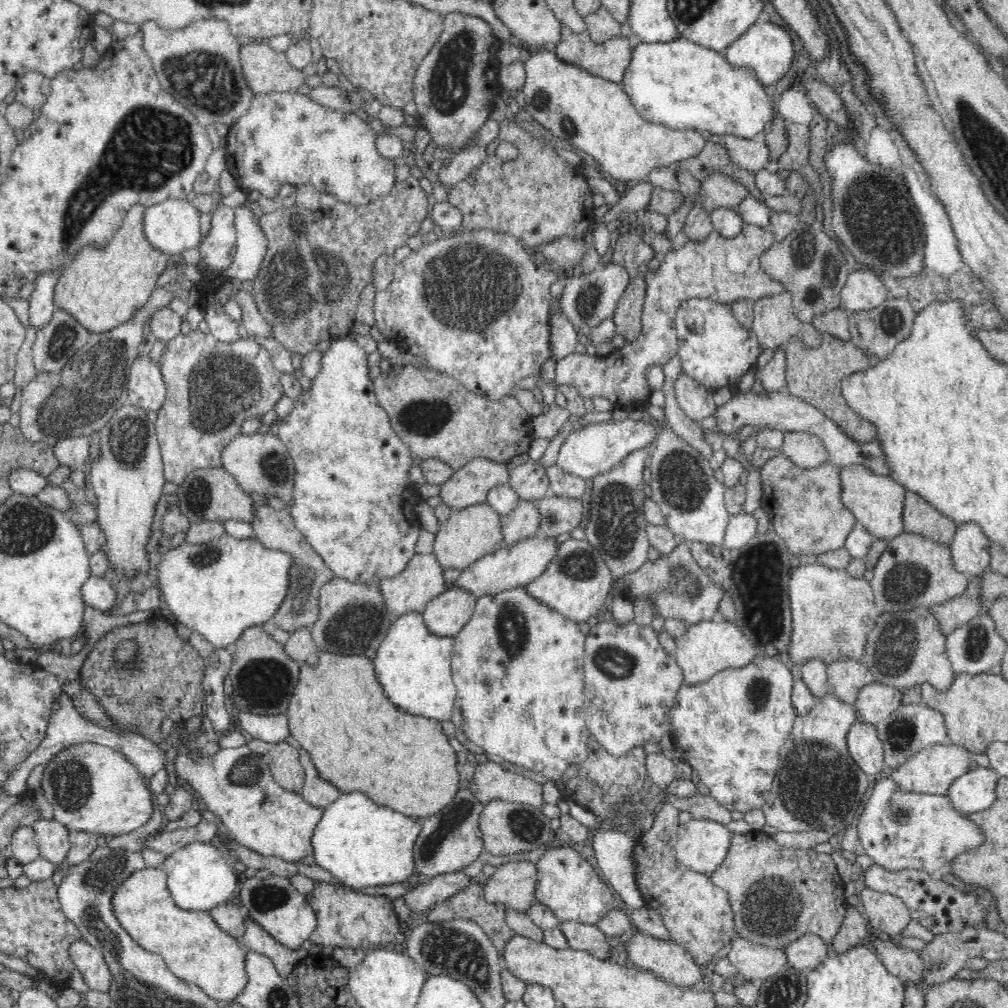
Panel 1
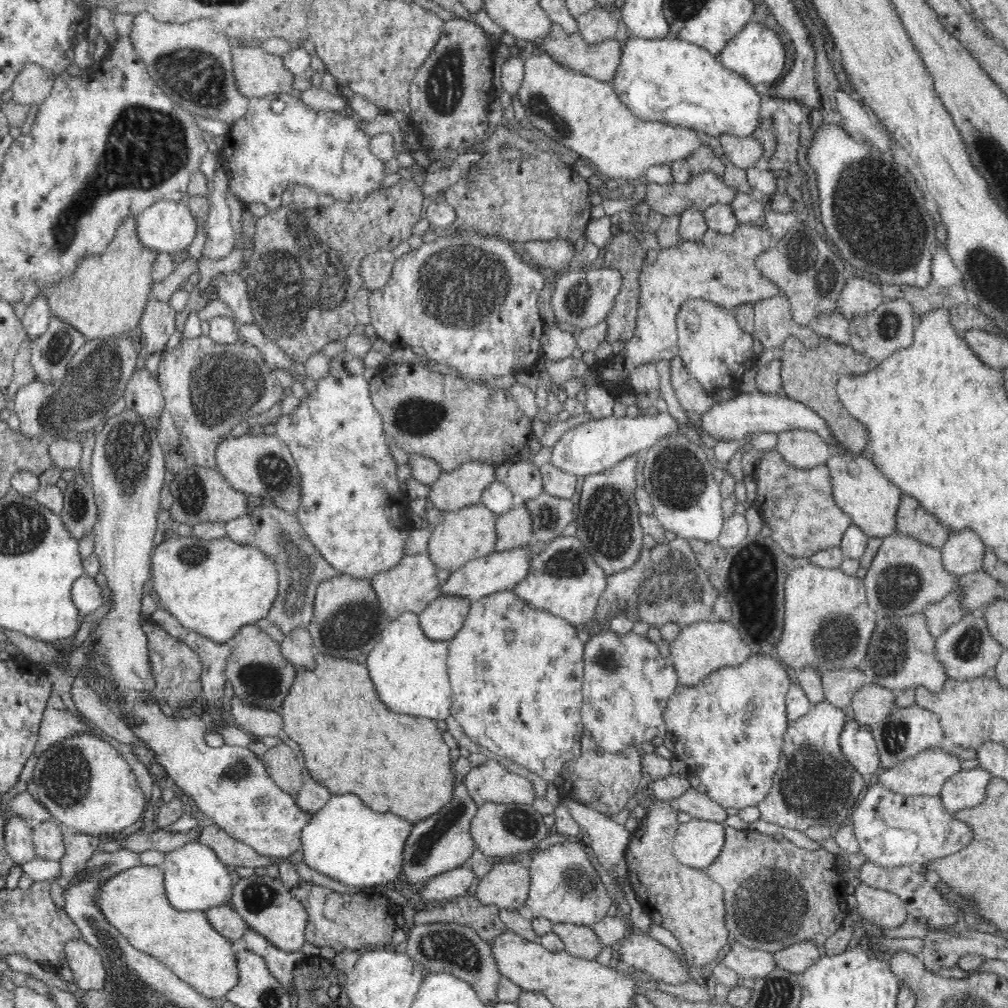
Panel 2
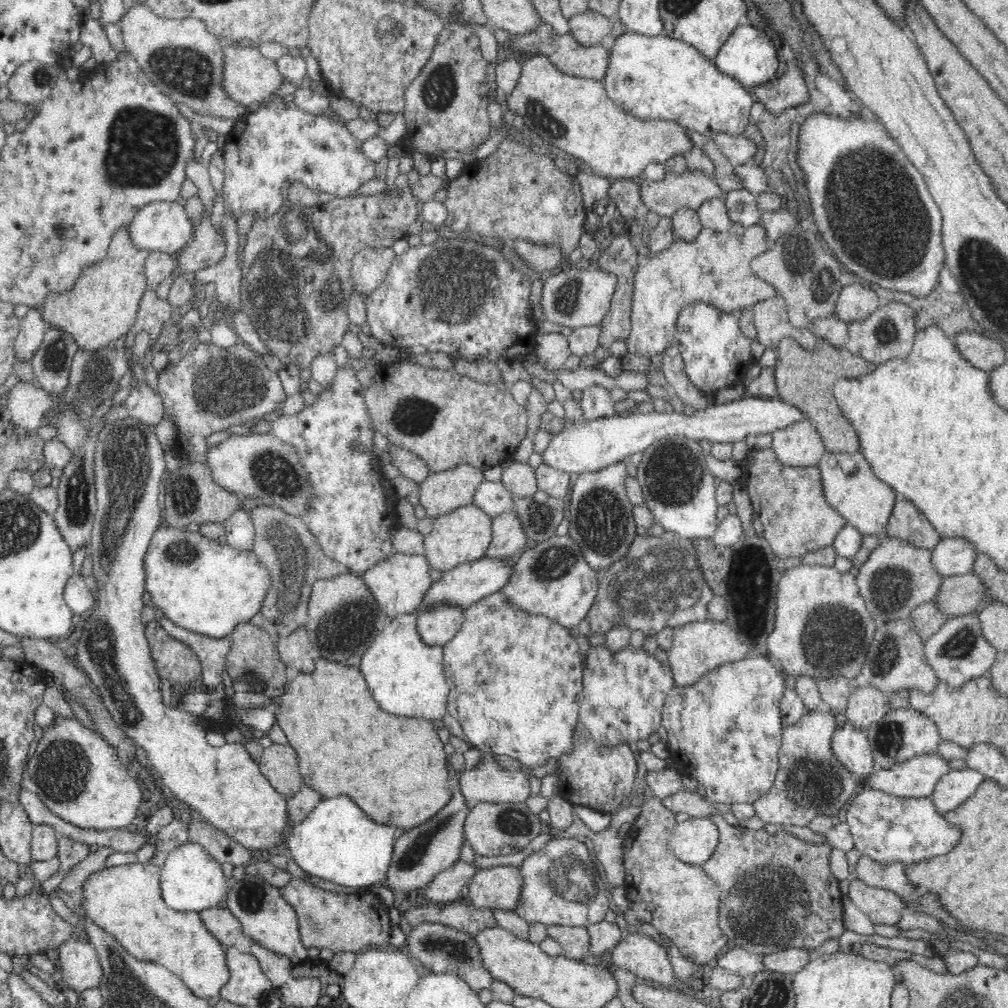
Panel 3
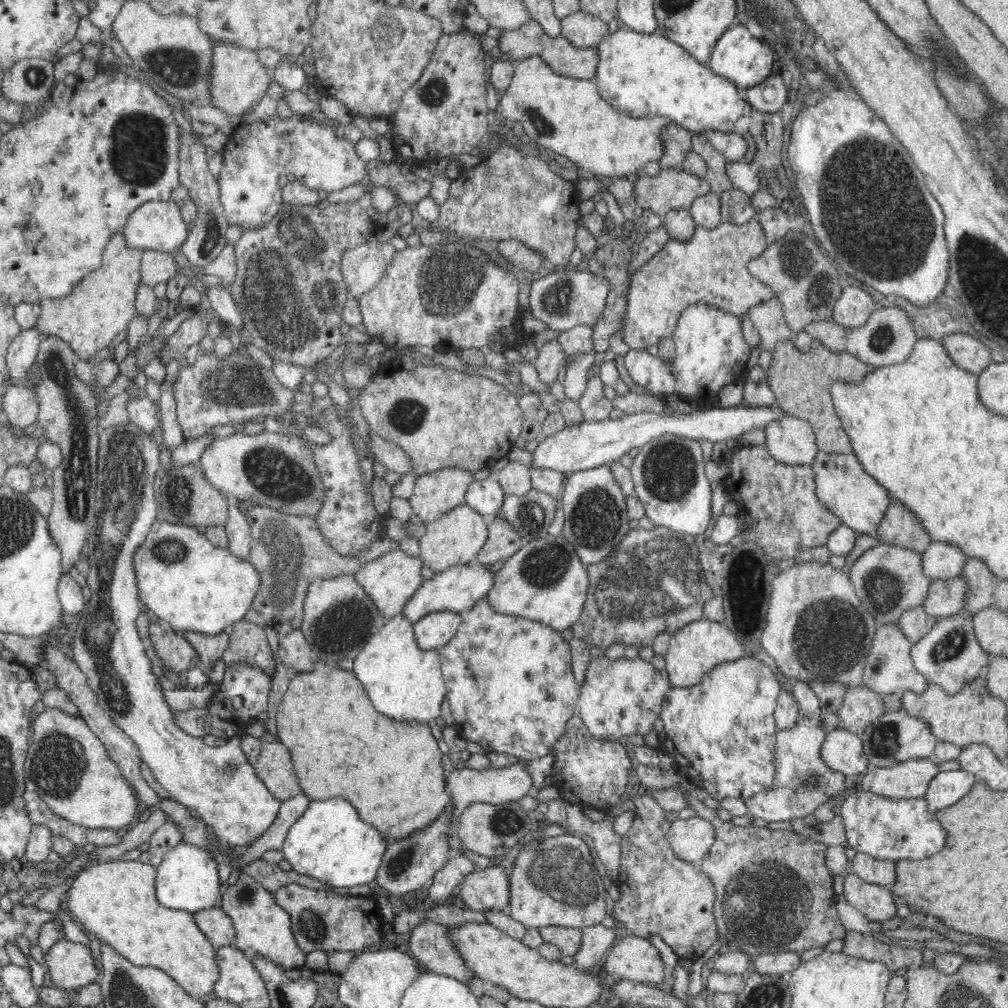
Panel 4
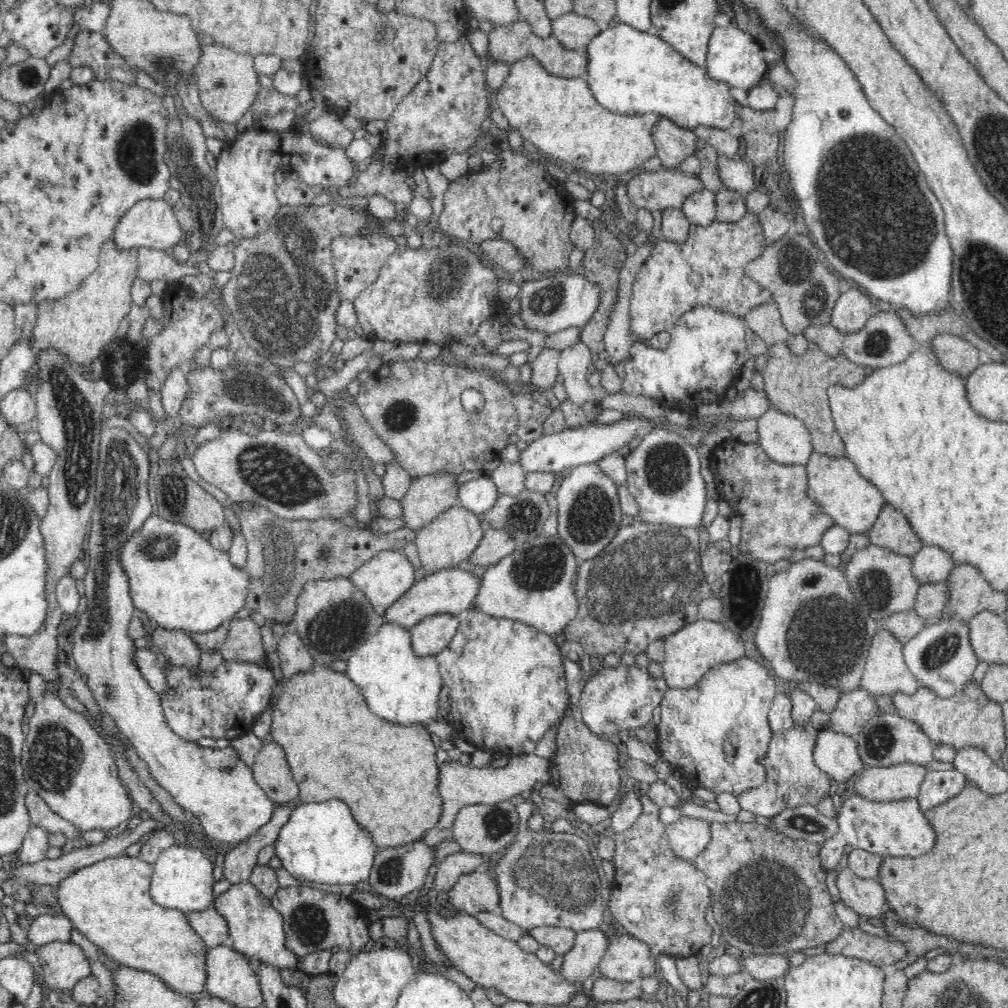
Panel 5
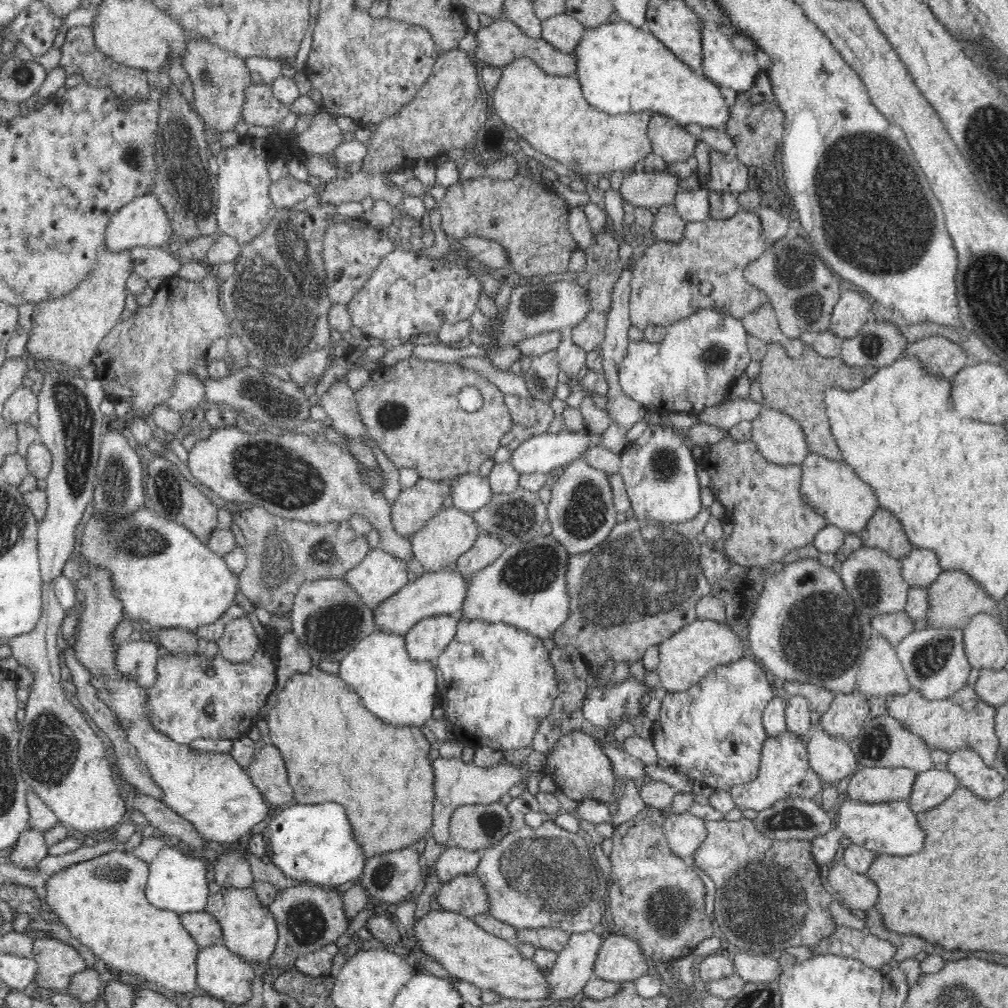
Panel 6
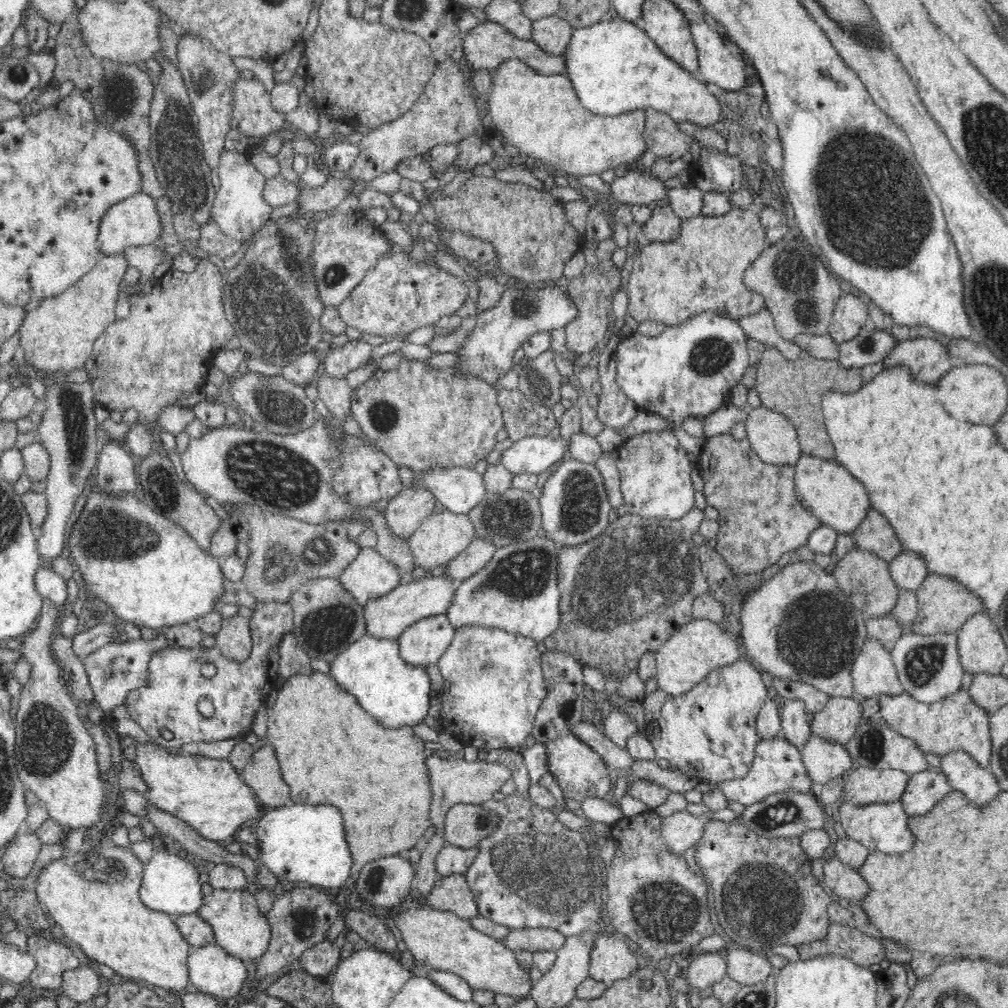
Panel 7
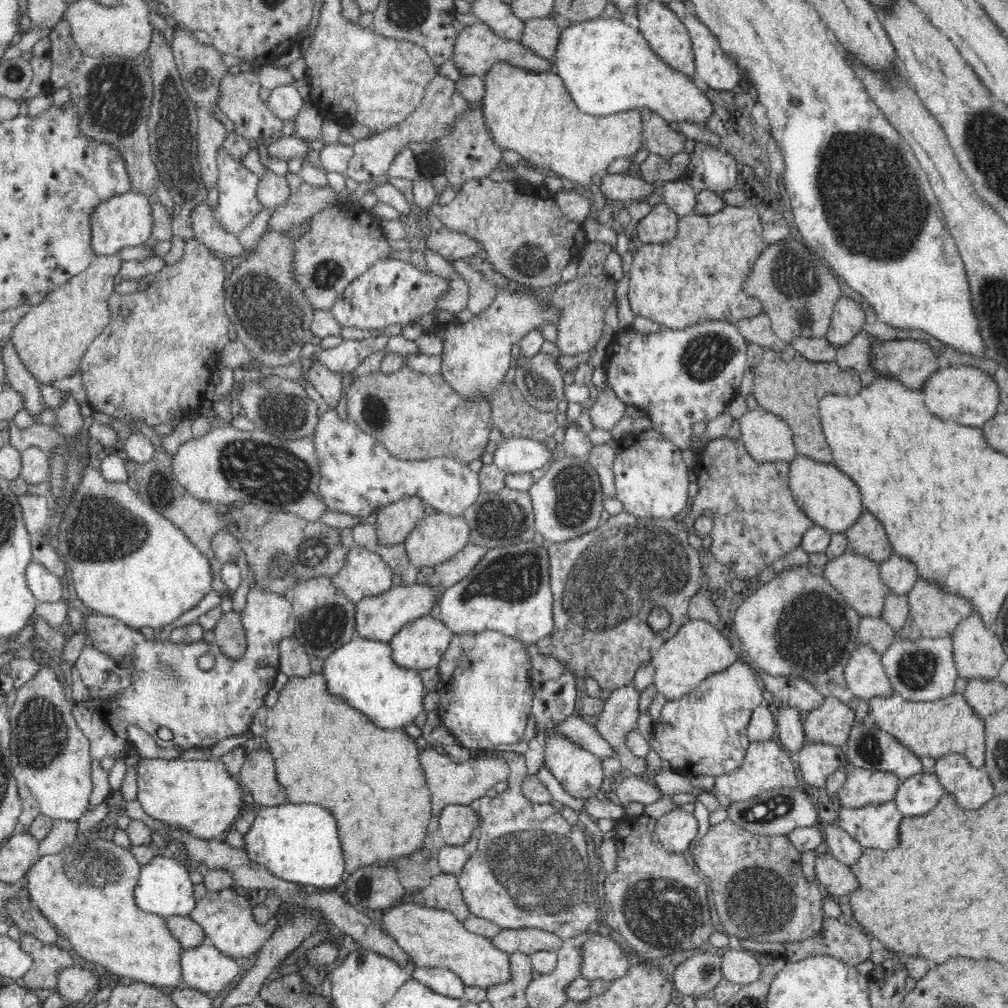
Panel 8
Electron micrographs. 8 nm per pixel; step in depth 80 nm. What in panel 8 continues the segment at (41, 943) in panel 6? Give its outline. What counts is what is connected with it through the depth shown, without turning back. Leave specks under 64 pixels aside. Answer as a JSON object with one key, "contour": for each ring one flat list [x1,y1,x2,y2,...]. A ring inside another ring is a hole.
{"contour":[[23,933,19,943,33,959,33,966,22,978,29,990,56,989,57,973,61,969,74,966,72,956,54,943,44,944,34,935]]}

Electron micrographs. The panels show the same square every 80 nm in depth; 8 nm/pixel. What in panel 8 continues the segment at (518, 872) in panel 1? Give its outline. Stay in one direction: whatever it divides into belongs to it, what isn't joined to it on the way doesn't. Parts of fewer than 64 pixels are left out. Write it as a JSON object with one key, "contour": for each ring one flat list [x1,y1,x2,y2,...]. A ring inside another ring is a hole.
{"contour":[[433,871,430,883,418,889,408,899,431,909,445,910,452,913,460,922,464,922,471,912,462,897,462,889,456,880,457,874,444,874]]}

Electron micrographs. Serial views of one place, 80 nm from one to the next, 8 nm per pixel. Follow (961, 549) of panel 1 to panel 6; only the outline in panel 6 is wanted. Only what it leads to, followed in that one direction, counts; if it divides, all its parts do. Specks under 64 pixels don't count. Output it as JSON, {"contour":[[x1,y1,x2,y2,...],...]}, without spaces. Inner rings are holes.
{"contour":[[913,549,908,557,900,560,900,565,902,565,900,573,911,587,928,587,943,571,940,568,940,563,938,563,937,554,932,550]]}

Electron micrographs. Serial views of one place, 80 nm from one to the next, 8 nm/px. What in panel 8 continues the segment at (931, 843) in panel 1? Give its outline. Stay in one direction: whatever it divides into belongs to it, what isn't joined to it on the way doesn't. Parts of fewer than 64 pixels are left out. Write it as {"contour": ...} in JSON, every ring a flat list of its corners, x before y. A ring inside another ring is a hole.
{"contour":[[896,801,866,805,863,807,837,806,836,824,842,827,854,840,865,848,892,850,898,844,898,828,902,822,902,813,896,808]]}

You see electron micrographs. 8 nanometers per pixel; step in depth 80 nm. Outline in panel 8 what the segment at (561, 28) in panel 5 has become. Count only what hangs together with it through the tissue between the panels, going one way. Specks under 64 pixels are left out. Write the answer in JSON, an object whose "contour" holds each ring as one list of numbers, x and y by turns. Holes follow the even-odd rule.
{"contour":[[550,17,528,19,520,42,534,50,538,58,554,63,562,29]]}

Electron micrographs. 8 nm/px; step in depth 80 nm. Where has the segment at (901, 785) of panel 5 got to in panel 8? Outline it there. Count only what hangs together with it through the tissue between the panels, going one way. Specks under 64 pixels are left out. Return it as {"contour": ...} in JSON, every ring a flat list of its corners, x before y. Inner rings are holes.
{"contour":[[849,767,833,800,842,807,863,807,894,801,901,781,896,773]]}

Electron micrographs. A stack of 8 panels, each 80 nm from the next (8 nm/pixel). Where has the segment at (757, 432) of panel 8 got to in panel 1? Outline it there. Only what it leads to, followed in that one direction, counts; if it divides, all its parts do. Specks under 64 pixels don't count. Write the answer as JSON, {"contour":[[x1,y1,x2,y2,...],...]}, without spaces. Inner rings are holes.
{"contour":[[792,431,784,434,781,450,790,461,802,469,812,469,829,460,823,440,806,431]]}

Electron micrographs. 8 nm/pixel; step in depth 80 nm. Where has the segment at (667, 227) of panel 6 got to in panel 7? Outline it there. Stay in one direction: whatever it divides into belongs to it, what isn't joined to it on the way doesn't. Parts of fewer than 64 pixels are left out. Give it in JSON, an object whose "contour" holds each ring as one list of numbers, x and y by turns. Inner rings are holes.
{"contour":[[670,205,656,207,649,220,643,223,640,240,643,242,665,243,679,237,682,219]]}

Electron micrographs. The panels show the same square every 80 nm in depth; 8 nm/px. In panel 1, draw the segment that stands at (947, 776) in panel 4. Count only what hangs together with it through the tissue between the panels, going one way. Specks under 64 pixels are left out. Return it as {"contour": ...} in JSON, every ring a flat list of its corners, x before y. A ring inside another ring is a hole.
{"contour":[[976,768,954,779,948,797,952,805,963,813,980,812,996,802,998,773,992,768]]}

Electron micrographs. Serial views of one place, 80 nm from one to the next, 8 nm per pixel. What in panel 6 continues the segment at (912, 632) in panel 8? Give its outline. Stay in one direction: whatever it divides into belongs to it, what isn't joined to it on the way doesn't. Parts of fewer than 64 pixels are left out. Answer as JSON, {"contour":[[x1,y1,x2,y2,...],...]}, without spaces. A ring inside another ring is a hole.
{"contour":[[943,570,928,587,927,628,964,628,979,613,998,615,1000,602,984,591,980,583,959,570]]}

